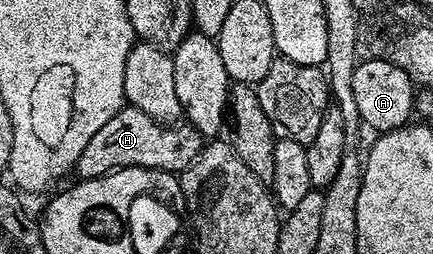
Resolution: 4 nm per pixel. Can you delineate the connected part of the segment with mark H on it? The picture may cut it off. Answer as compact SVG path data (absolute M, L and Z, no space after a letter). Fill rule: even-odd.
M123 107L92 139L88 139L88 147L80 151L80 159L76 166L79 178L103 177L105 173L113 173L116 169L128 167L144 167L159 169L169 173L181 174L198 157L204 138L188 123L161 125L156 119L144 115L144 111Z

